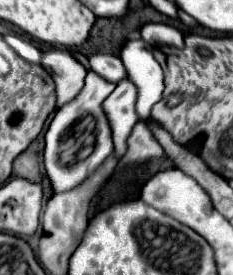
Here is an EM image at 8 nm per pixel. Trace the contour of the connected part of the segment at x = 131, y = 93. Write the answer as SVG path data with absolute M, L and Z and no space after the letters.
M123 78L117 82L113 94L109 94L109 98L103 102L105 114L107 114L111 130L113 130L115 154L119 158L125 152L125 140L127 140L131 128L139 120L135 114L135 96L137 96L135 84L131 84L131 80Z

